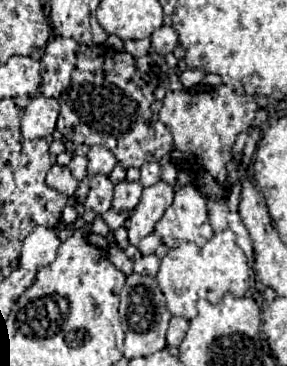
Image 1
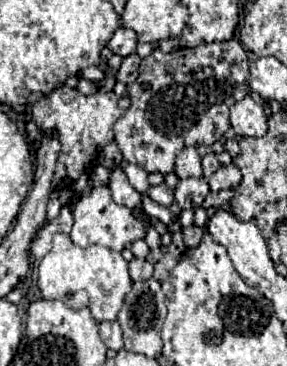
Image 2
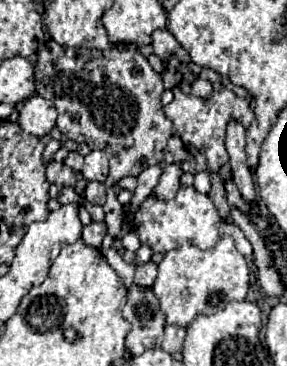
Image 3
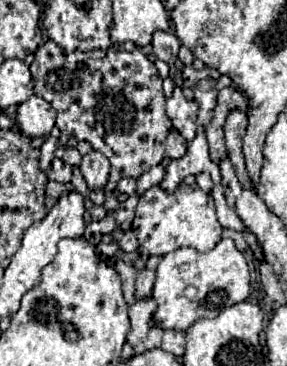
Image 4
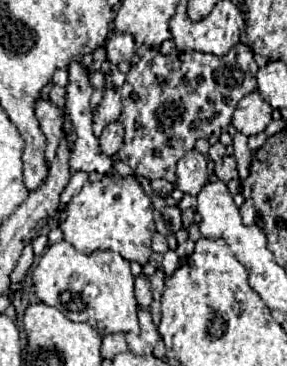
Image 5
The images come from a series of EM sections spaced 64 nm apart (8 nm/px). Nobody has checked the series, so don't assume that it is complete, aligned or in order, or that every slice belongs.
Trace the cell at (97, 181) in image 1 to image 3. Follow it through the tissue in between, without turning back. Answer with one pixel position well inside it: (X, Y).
(94, 193)

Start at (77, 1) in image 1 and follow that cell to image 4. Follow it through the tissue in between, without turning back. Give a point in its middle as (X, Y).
(73, 29)

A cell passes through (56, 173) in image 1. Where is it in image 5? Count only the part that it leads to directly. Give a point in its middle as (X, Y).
(226, 170)

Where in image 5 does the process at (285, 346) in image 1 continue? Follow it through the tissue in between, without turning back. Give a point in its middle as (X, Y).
(0, 342)

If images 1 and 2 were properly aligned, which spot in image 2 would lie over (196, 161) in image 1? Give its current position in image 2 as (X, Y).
(90, 161)

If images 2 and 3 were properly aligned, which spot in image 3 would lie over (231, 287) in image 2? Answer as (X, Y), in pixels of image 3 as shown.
(55, 287)

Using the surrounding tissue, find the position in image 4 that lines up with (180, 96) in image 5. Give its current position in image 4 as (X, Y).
(106, 96)

